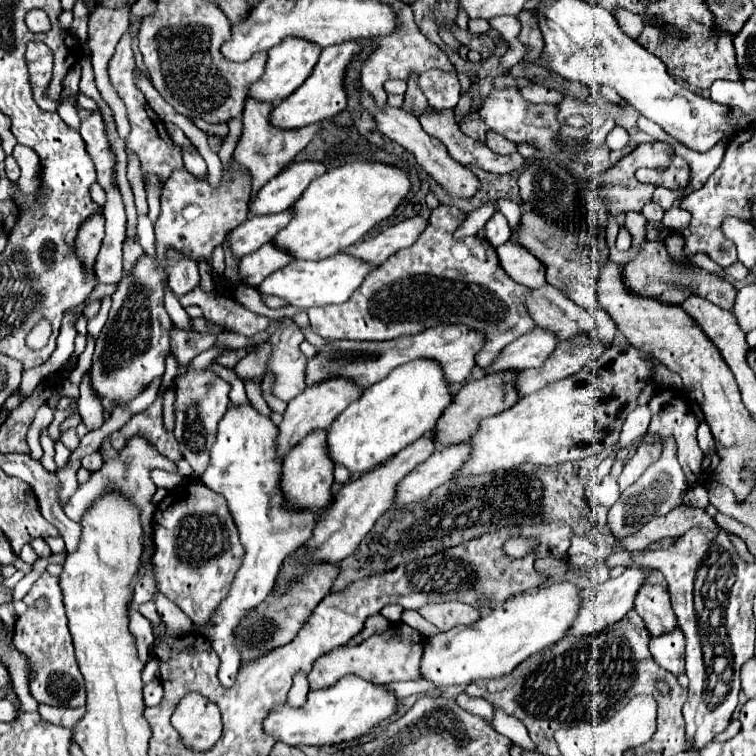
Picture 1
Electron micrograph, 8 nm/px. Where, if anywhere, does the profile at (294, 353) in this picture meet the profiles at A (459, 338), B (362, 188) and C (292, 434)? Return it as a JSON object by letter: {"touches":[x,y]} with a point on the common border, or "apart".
{"A":{"touches":[304,373]},"B":"apart","C":{"touches":[297,394]}}

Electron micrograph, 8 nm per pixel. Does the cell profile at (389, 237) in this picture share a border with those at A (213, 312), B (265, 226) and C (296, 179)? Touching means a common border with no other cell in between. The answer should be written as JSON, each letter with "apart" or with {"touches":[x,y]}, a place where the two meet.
{"A":"apart","B":"apart","C":"apart"}

